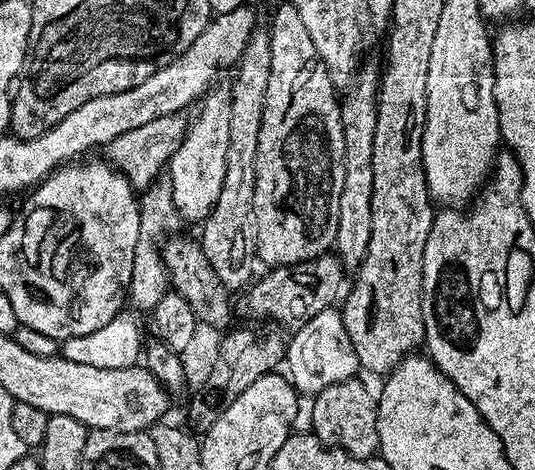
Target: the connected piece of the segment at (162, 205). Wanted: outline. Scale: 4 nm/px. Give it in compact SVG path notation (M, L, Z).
M157 179L143 190L138 197L140 203L140 238L138 247L134 247L134 263L130 271L127 300L131 308L136 311L151 311L162 299L164 293L169 292L170 284L167 269L161 257L161 241L169 235L181 232L182 218L174 207L174 191L172 184L166 179Z

